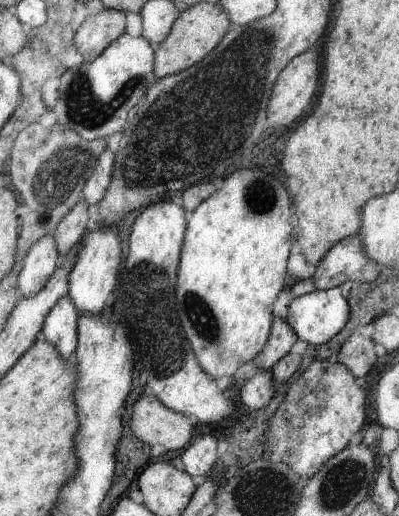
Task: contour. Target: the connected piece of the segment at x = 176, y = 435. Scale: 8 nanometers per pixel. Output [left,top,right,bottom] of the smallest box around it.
[128,394,192,454]

